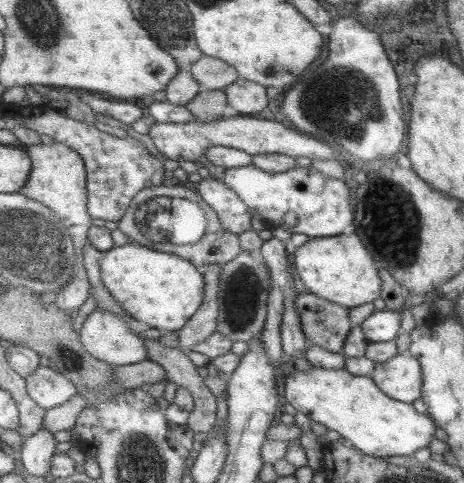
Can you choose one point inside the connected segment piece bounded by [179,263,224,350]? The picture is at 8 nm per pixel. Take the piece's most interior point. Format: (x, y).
(205, 322)

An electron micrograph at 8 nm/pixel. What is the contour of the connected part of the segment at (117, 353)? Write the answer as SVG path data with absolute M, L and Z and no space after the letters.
M97 306L83 320L80 332L82 343L86 346L86 349L92 355L95 355L95 358L99 358L99 360L107 362L107 364L113 365L114 367L129 366L144 362L147 358L150 358L146 340L141 339L137 333L133 332L123 322L123 319L117 313L111 312L110 310L105 310Z

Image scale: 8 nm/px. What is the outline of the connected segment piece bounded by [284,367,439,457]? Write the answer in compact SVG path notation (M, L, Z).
M313 367L309 372L292 368L286 376L284 397L312 422L336 431L358 450L374 457L413 456L416 450L431 446L435 429L439 428L431 416L419 414L413 404L385 394L372 377L355 375L344 368Z

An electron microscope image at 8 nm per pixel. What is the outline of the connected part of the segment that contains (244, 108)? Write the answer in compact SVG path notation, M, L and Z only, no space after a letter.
M241 77L230 84L224 91L227 93L231 111L241 115L253 115L269 106L266 86Z

